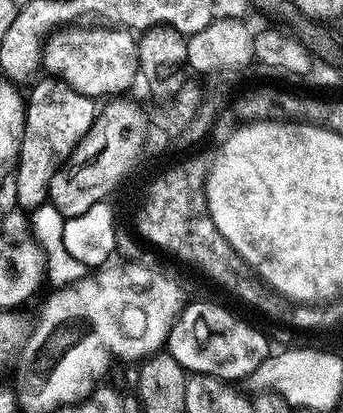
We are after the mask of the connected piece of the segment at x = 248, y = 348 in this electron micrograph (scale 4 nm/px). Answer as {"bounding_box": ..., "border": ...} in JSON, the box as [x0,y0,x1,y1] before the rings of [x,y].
{"bounding_box":[168,301,271,384],"border":[[[187,301],[178,313],[168,339],[168,353],[190,374],[207,374],[231,384],[237,383],[237,378],[249,379],[271,350],[256,327],[249,326],[244,319],[214,302]]]}

